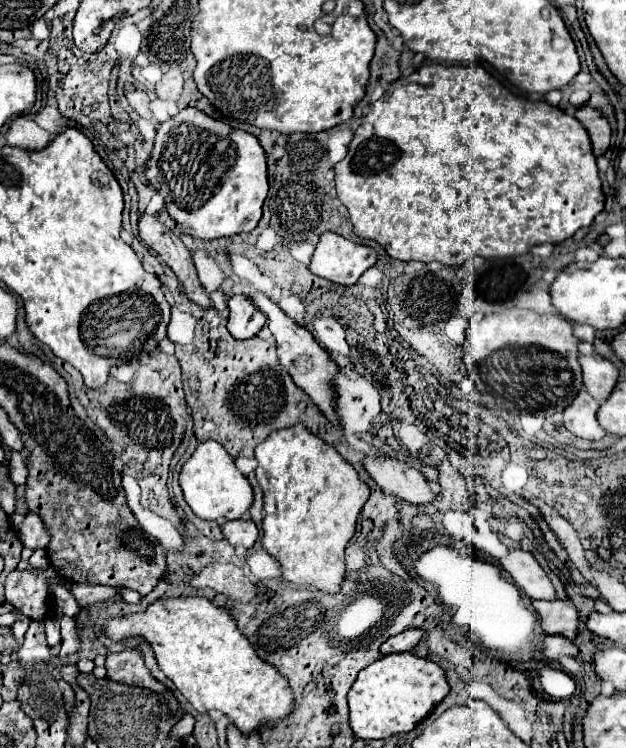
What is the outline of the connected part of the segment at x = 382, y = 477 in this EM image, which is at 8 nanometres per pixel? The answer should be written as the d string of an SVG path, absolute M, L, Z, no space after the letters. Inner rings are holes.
M365 458L365 470L385 494L393 494L415 506L431 504L437 500L437 492L429 486L425 476L405 462L393 458Z

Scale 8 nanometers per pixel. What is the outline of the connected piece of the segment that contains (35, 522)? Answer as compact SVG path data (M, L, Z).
M27 514L23 524L19 524L15 528L15 534L17 534L17 540L25 548L31 548L31 550L45 548L47 540L49 540L49 536L45 532L45 526L41 524L41 518L37 514Z

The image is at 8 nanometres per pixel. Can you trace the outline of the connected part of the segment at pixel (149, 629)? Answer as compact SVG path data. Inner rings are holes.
M169 598L159 600L147 608L147 612L131 614L125 618L115 618L105 624L105 632L113 640L121 640L125 636L143 636L159 662L159 668L167 674L167 678L175 684L175 688L191 702L197 712L219 710L223 712L241 732L261 730L261 726L275 726L285 716L289 716L295 708L295 694L289 686L289 680L269 662L261 660L257 652L251 648L249 640L241 634L237 626L237 618L233 616L233 608L215 606L207 598Z

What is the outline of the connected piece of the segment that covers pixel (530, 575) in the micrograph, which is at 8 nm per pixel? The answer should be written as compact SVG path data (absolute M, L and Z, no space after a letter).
M509 550L509 554L499 564L531 600L557 600L547 572L539 566L533 554L523 550Z

